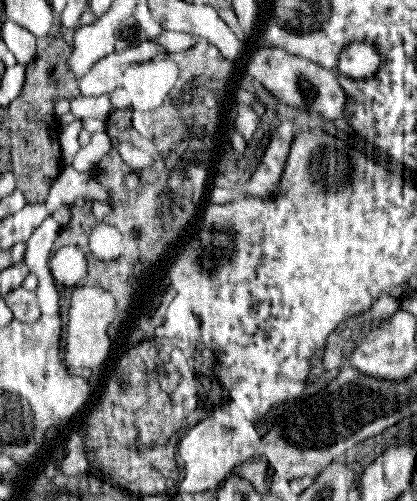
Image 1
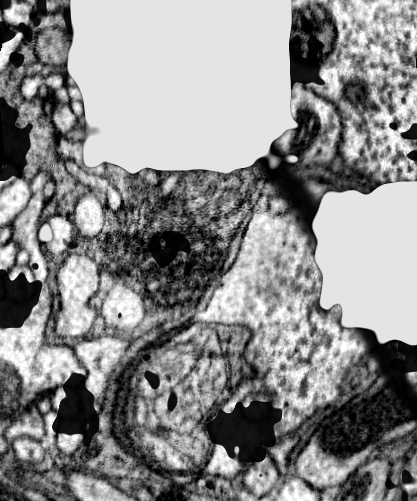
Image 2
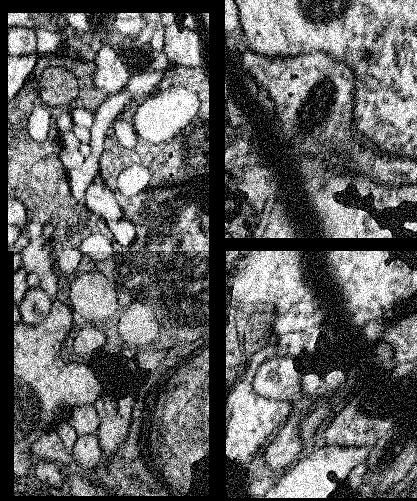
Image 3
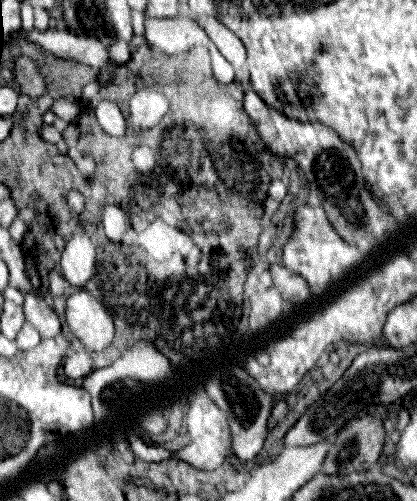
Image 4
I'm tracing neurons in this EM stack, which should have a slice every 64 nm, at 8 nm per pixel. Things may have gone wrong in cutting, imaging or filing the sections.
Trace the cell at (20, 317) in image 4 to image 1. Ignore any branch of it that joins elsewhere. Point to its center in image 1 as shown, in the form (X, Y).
(11, 278)

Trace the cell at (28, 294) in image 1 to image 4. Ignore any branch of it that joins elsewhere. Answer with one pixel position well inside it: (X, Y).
(29, 338)

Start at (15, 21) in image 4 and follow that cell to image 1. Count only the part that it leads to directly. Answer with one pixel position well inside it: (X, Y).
(21, 43)

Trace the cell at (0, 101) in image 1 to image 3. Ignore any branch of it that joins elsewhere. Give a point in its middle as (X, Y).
(17, 68)

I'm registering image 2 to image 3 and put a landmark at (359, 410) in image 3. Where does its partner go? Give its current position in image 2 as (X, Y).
(329, 441)

